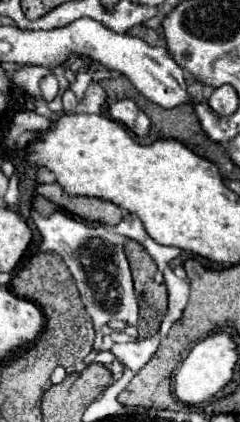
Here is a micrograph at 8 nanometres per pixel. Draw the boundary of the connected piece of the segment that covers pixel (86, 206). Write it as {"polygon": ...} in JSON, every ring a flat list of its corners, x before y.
{"polygon":[[40,184,36,188,38,194,42,194,44,198,52,200,58,208,64,208,70,214,76,214,88,222,100,222,100,224,108,224,114,226,122,220,122,208,108,202,108,200,100,200,100,198,86,198,86,196,70,196,66,192,62,192,60,184]]}

